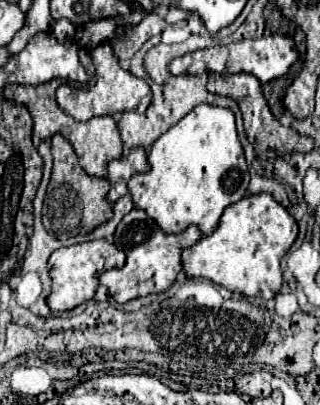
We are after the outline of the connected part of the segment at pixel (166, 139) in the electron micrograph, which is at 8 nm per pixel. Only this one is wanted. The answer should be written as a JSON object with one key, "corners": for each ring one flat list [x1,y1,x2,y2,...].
{"corners":[[199,104,175,126,157,138,147,154,149,172,135,174,129,182,133,204,143,210,167,234,181,234,187,226,199,226,209,236,223,210,247,192,249,170,237,138,235,116,227,108]]}

